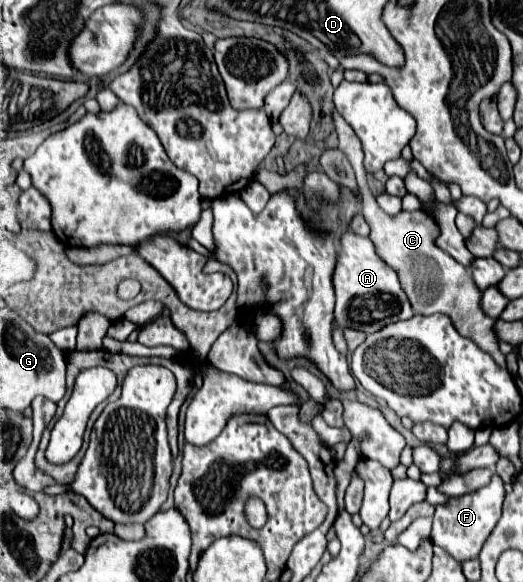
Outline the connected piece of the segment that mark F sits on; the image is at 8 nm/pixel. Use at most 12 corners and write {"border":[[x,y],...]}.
{"border":[[498,475],[436,507],[432,543],[476,559],[500,521]]}

